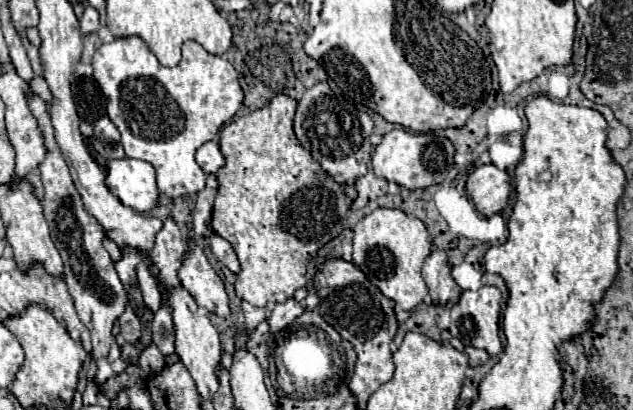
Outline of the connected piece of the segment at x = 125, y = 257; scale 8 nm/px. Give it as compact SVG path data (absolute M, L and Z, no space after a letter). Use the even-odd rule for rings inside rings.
M122 254L120 262L116 262L116 270L118 270L118 276L122 280L124 286L132 288L138 284L138 276L136 276L136 266L140 264L142 260L138 258L138 254Z

